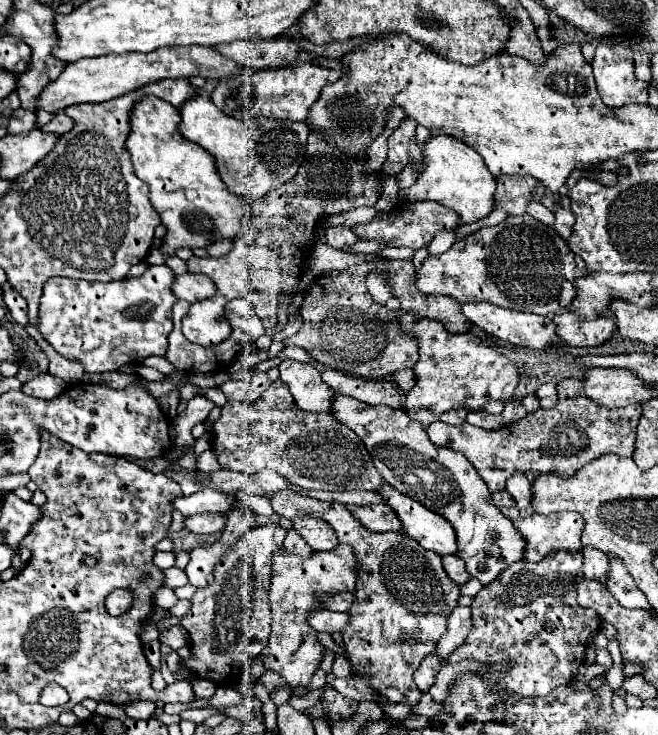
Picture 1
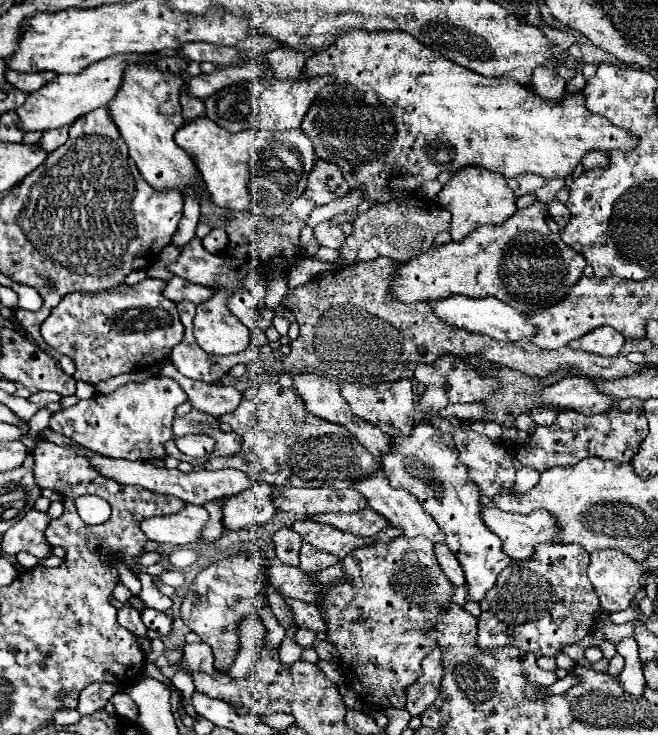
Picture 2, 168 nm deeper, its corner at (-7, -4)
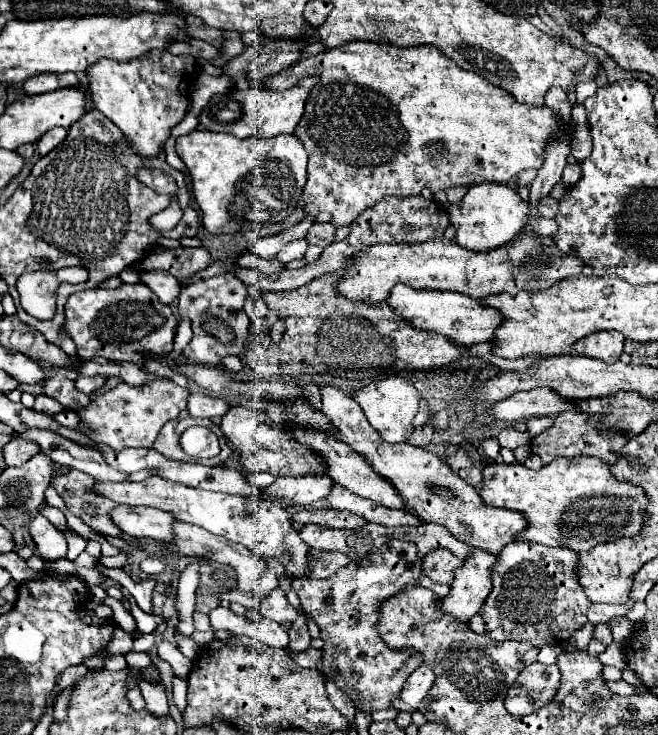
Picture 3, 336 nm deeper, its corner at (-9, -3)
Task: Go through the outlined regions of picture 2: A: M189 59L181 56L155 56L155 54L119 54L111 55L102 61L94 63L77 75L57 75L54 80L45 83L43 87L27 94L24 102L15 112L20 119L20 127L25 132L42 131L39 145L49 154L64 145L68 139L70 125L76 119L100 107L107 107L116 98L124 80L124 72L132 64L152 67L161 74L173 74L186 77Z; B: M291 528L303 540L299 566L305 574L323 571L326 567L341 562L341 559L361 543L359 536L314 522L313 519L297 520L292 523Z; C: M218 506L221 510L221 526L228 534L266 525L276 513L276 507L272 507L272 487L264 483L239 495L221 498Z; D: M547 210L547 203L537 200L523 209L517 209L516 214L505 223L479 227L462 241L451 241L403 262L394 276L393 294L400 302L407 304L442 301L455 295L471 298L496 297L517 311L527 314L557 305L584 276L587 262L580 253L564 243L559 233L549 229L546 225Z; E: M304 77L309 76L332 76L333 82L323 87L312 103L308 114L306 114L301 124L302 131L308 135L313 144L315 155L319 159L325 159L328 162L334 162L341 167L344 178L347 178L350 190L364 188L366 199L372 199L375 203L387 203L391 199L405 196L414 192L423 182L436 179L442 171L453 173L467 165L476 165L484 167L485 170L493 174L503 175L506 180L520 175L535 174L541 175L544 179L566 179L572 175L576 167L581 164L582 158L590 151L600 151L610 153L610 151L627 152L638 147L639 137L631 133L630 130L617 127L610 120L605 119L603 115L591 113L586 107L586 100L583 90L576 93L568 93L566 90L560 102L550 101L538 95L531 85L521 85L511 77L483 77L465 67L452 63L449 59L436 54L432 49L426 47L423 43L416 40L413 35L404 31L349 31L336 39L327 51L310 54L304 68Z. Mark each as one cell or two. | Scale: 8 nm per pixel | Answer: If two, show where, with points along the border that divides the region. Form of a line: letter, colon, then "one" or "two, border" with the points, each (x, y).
A: two, border (69, 126), (62, 125), (42, 132)
B: two, border (303, 542), (309, 542), (317, 549), (331, 553), (340, 560)
C: one
D: one
E: one

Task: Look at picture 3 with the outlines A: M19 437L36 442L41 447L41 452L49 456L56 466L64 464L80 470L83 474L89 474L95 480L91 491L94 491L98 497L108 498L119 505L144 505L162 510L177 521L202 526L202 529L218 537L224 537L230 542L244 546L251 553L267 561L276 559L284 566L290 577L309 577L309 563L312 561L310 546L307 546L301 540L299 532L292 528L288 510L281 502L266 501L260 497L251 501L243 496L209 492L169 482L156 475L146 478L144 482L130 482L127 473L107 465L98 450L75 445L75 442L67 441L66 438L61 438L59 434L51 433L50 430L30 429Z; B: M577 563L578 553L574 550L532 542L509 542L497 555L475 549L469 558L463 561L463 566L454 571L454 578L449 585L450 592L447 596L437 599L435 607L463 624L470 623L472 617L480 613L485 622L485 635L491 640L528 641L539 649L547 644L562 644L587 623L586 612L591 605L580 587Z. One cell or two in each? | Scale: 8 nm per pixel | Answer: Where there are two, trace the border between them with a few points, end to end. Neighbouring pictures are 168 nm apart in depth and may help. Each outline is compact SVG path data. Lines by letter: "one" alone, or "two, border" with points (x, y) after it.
A: two, border (95, 481), (111, 481), (127, 481)
B: two, border (497, 555), (490, 567), (490, 591), (482, 602), (479, 612)

